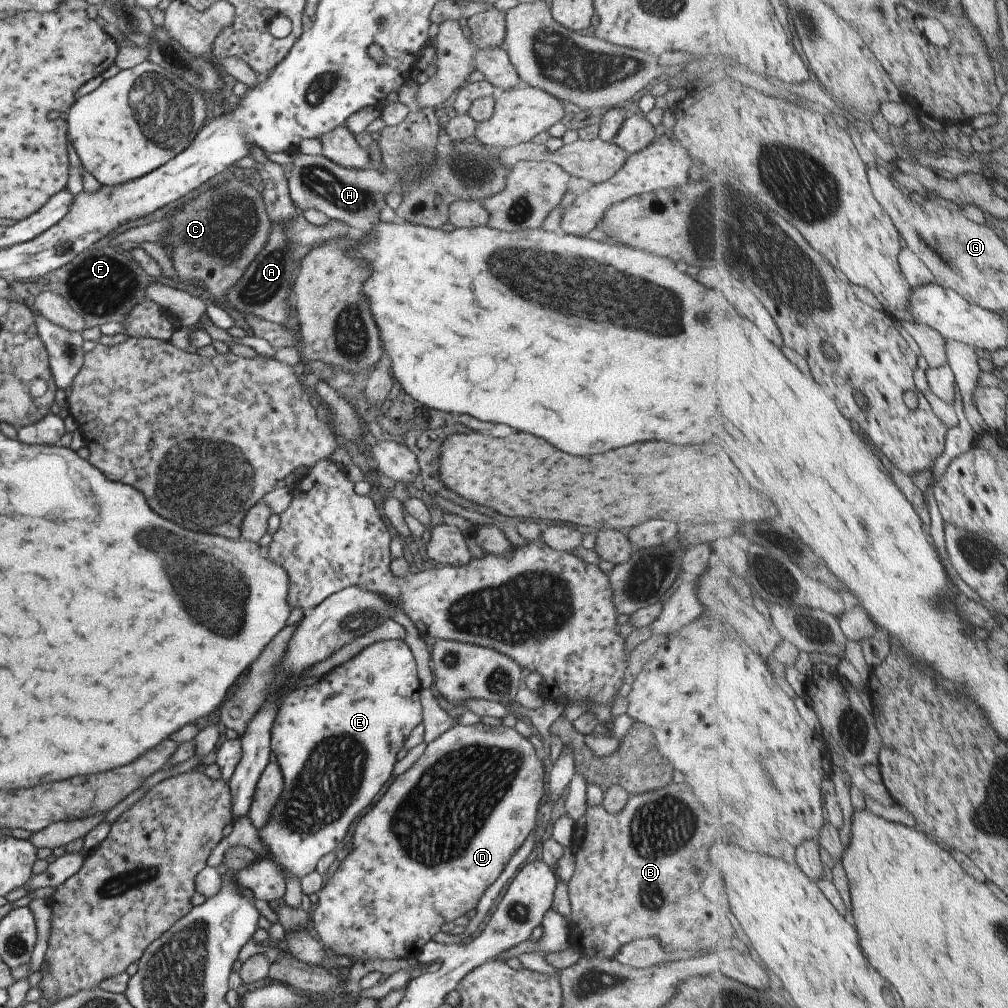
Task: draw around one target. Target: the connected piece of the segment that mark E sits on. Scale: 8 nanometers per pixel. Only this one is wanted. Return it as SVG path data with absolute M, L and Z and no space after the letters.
M400 639L373 643L347 662L306 683L286 696L270 726L270 749L280 768L282 787L267 822L256 830L259 842L265 847L265 855L256 854L244 869L232 872L232 878L239 887L247 888L253 898L263 902L282 897L286 876L300 879L317 870L317 860L333 851L343 840L353 818L365 810L379 794L381 786L387 784L397 752L411 730L422 722L421 688L415 661Z

